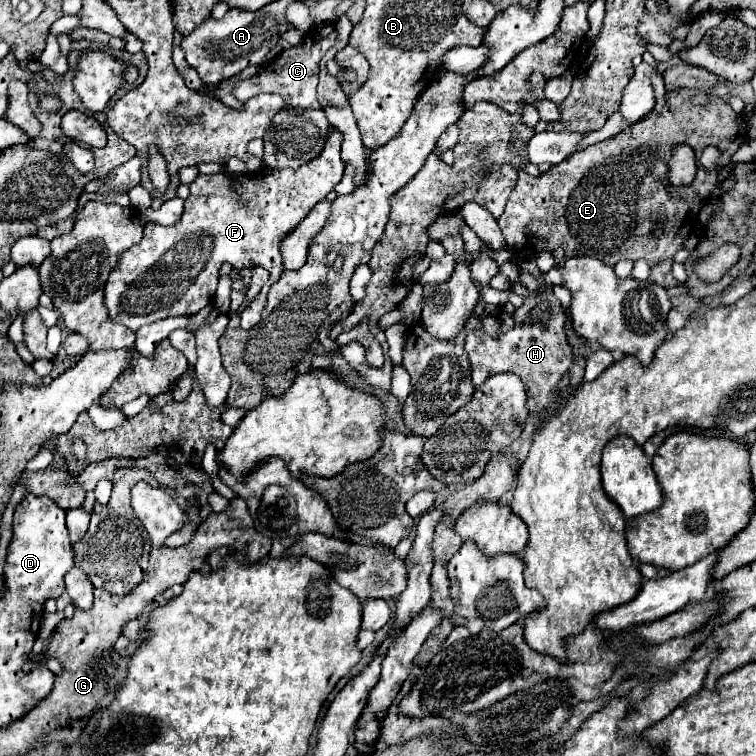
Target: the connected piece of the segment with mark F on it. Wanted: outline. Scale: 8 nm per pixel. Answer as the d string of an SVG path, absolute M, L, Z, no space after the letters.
M332 128L322 154L314 158L314 162L308 162L298 170L270 170L268 166L264 166L258 172L246 172L238 176L226 170L212 176L200 174L190 184L190 196L186 200L180 222L174 226L146 224L140 244L124 252L120 264L112 270L104 290L104 304L110 310L110 318L126 324L130 330L136 332L140 326L152 324L168 316L192 316L214 300L218 272L224 262L236 264L238 270L246 266L264 266L270 272L270 284L274 284L282 274L282 256L278 244L286 238L290 230L298 226L298 222L308 214L308 210L312 210L316 202L326 198L326 194L330 194L334 186L342 180L344 162L340 158L340 144L342 134Z

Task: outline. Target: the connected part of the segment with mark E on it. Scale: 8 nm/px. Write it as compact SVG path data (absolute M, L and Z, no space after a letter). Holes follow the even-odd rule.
M718 82L718 86L708 92L718 98L710 100L706 106L694 106L688 100L694 92L698 94L698 90L670 90L664 94L666 104L662 110L650 112L642 122L636 122L618 136L568 156L564 162L552 166L550 172L538 178L522 174L508 198L504 214L498 218L506 246L514 252L524 250L526 246L536 246L536 252L552 252L556 248L564 248L566 258L578 256L582 252L598 260L604 260L610 266L614 266L620 260L642 258L650 266L650 282L656 282L664 288L678 286L678 282L672 276L672 262L674 262L672 258L678 250L682 250L684 240L692 234L698 222L698 212L706 204L710 192L718 186L718 182L716 178L706 178L704 166L698 164L698 174L692 184L672 186L666 178L670 154L676 144L688 144L700 158L706 146L714 146L720 150L718 164L728 166L732 154L746 142L746 130L748 130L746 118L742 114L736 114L726 102L726 98L730 96L730 88L724 82ZM658 212L662 212L664 216L664 226L658 226L660 230L652 230L652 220L656 218Z

